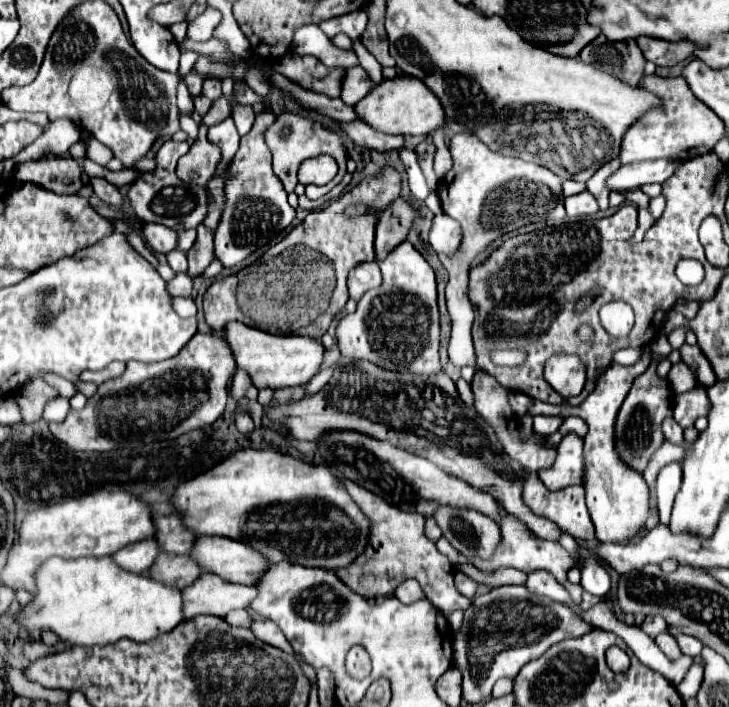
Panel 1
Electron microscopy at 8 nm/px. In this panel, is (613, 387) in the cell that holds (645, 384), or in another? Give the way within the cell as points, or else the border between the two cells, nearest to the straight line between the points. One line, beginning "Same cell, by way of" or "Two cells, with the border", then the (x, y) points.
Two cells, with the border (630, 466), (623, 462), (616, 449), (615, 434), (618, 413), (629, 390), (632, 388), (635, 378), (643, 374), (650, 366), (650, 363), (653, 362)

